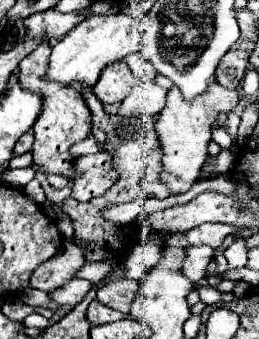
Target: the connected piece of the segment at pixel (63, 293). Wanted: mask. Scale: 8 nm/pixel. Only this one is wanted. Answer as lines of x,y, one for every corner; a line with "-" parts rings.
70,279
66,285
58,287
56,291
48,293
48,297
58,303
58,305
76,305
84,299
84,295
90,291
92,283
86,281
86,279

